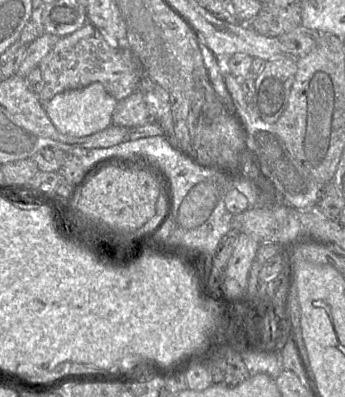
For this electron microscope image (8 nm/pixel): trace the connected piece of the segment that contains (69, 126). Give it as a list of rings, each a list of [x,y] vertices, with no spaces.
[[[94,82],[84,88],[58,93],[43,103],[48,117],[58,131],[66,135],[84,137],[102,131],[112,124],[112,114],[117,102],[101,83]]]

